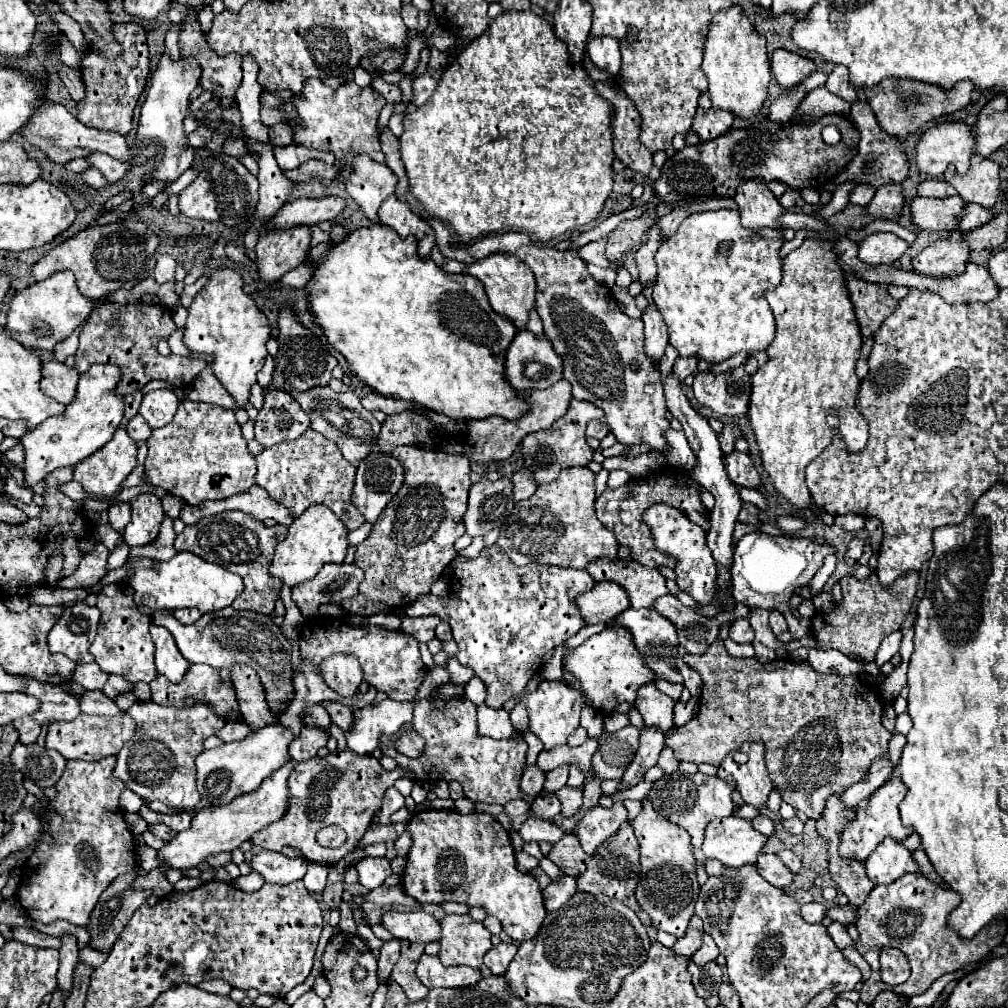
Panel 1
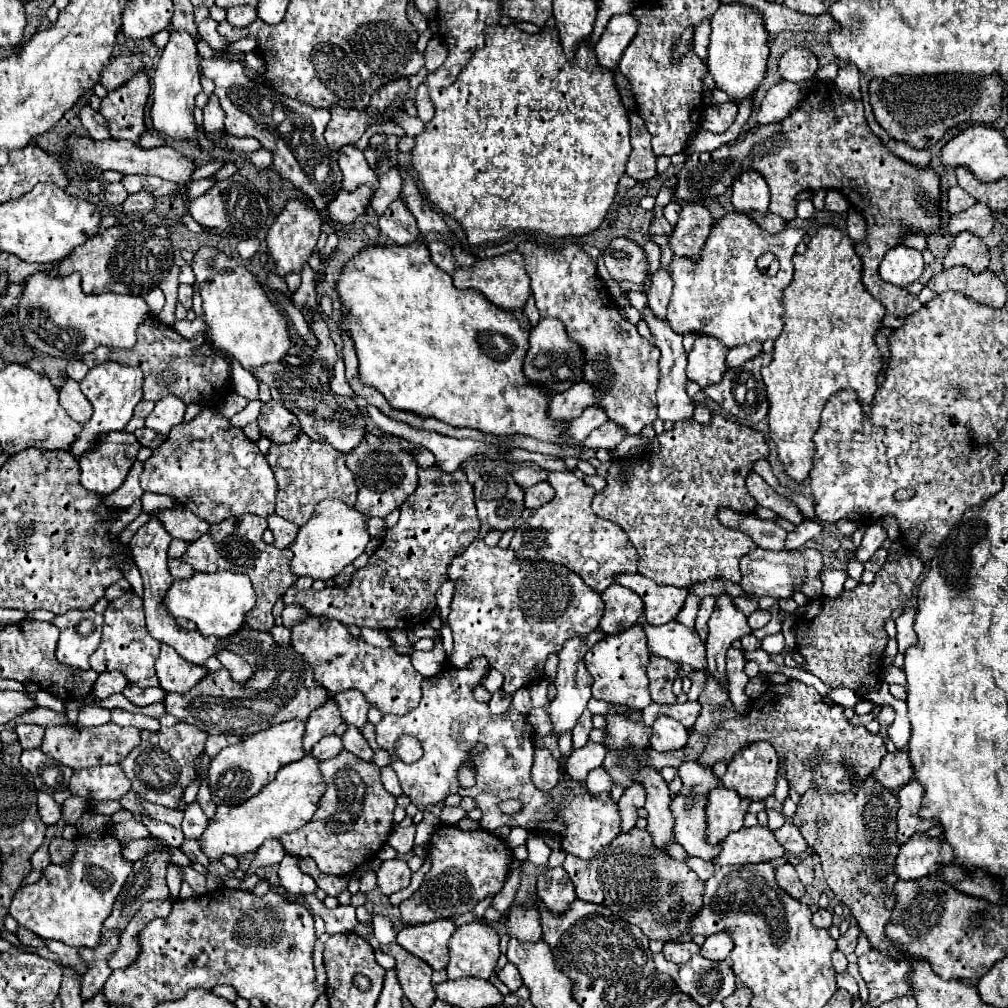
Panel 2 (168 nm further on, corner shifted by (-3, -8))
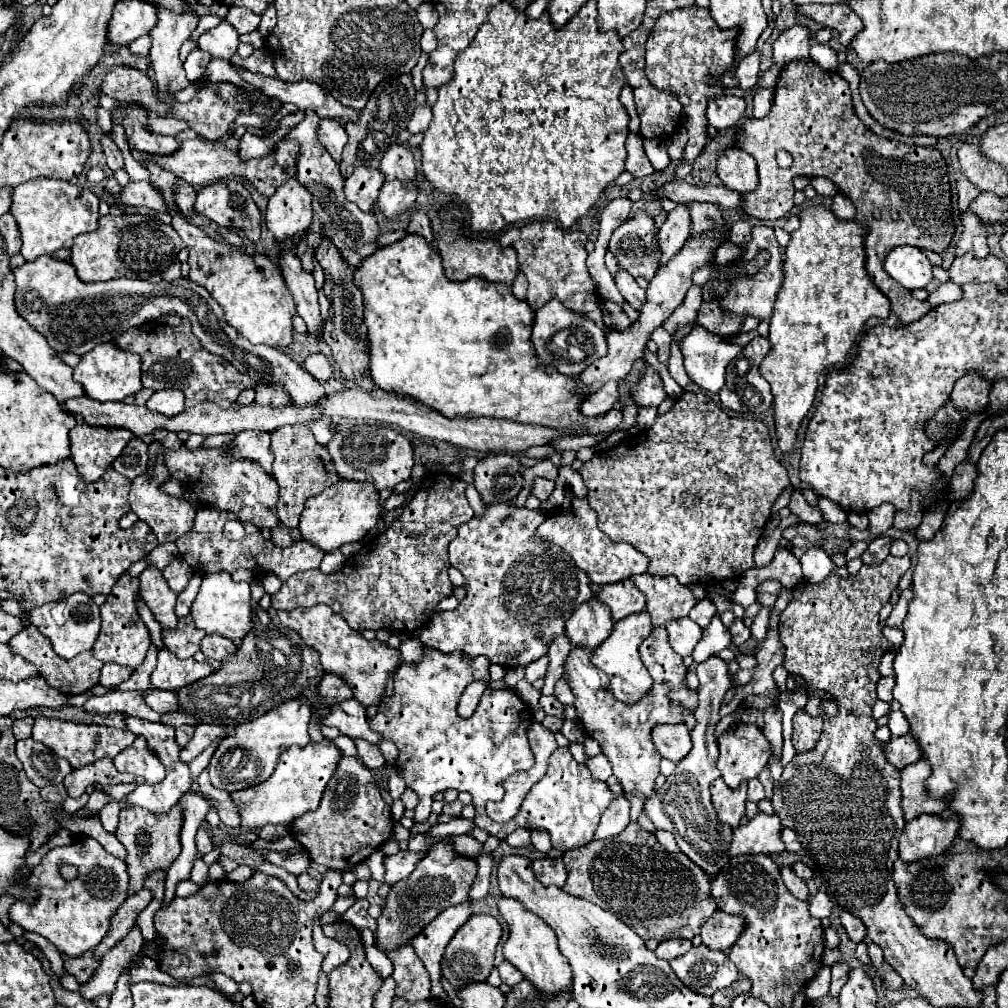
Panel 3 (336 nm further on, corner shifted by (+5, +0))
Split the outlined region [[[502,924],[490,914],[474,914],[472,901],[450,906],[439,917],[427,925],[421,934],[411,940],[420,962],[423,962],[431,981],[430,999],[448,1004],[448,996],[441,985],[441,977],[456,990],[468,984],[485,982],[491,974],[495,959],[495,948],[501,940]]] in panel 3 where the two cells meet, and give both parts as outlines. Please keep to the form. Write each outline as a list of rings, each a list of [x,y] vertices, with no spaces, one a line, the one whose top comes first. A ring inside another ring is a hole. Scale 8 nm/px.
[[[472,901],[450,906],[410,942],[410,946],[413,946],[420,962],[423,962],[429,974],[430,999],[442,1005],[448,1004],[448,996],[441,985],[441,960],[447,944],[472,915],[474,915]]]
[[[474,914],[457,930],[453,939],[447,944],[441,960],[441,973],[447,982],[456,990],[468,984],[485,982],[491,974],[495,959],[495,948],[501,940],[502,924],[490,914]]]

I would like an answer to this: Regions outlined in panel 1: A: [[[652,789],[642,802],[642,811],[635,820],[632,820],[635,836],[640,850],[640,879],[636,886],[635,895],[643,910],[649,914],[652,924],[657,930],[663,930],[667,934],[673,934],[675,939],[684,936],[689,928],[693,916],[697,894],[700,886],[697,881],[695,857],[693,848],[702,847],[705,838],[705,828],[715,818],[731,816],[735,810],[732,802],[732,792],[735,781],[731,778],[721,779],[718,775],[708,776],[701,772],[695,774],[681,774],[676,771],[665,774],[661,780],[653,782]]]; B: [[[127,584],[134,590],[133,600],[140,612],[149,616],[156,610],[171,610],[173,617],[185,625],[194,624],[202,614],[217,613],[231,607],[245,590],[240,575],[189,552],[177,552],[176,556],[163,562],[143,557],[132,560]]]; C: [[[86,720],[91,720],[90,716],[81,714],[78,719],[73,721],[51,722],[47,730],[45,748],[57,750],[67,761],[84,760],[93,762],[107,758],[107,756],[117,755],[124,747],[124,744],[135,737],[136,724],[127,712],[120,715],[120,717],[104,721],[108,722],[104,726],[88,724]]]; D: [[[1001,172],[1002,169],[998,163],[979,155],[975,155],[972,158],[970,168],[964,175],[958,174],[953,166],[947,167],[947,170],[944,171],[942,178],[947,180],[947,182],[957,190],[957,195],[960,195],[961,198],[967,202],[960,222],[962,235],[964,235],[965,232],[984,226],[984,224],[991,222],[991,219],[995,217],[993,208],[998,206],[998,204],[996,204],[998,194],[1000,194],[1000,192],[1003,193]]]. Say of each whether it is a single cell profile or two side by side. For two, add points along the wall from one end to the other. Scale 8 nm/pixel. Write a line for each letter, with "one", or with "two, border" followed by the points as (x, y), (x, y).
A: two, border (646, 797), (657, 810), (687, 833), (693, 847)
B: two, border (173, 611), (179, 608), (196, 608), (201, 614)
C: one
D: two, border (967, 203), (979, 203), (992, 209)

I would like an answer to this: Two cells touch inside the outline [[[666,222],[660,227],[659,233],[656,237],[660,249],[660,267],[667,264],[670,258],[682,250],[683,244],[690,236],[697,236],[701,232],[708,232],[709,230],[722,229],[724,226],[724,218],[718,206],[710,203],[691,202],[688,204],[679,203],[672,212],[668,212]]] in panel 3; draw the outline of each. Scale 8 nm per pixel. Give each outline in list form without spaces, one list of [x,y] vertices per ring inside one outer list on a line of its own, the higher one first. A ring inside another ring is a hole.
[[[688,203],[692,219],[690,236],[697,236],[701,232],[722,229],[724,218],[718,206],[710,203]]]
[[[679,203],[672,212],[668,213],[667,220],[660,227],[656,237],[660,249],[660,267],[665,266],[670,258],[682,250],[683,244],[691,234],[692,219],[688,204]]]

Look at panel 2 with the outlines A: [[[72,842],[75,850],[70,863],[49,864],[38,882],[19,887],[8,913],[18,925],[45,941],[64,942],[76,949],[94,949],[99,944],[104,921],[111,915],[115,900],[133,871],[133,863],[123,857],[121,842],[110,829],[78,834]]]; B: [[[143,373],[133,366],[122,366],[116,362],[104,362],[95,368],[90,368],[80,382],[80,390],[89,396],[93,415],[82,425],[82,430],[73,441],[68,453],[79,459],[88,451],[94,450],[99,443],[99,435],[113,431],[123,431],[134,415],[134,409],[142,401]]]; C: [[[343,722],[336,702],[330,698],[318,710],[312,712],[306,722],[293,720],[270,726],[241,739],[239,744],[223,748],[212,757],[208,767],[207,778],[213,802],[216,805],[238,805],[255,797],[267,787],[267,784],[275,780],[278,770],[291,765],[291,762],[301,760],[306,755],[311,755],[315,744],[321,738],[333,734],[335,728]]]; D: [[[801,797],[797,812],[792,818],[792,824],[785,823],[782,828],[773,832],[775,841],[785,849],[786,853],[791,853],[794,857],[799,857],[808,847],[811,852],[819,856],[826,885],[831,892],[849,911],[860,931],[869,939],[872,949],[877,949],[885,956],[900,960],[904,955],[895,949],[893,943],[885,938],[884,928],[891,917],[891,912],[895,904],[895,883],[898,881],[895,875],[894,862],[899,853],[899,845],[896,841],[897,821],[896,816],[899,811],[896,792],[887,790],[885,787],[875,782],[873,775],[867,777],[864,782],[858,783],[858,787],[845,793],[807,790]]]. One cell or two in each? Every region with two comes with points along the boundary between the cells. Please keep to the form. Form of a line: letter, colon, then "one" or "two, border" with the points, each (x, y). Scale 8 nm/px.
A: one
B: one
C: two, border (306, 722), (301, 741), (305, 755)
D: two, border (792, 824), (798, 829), (808, 846)

